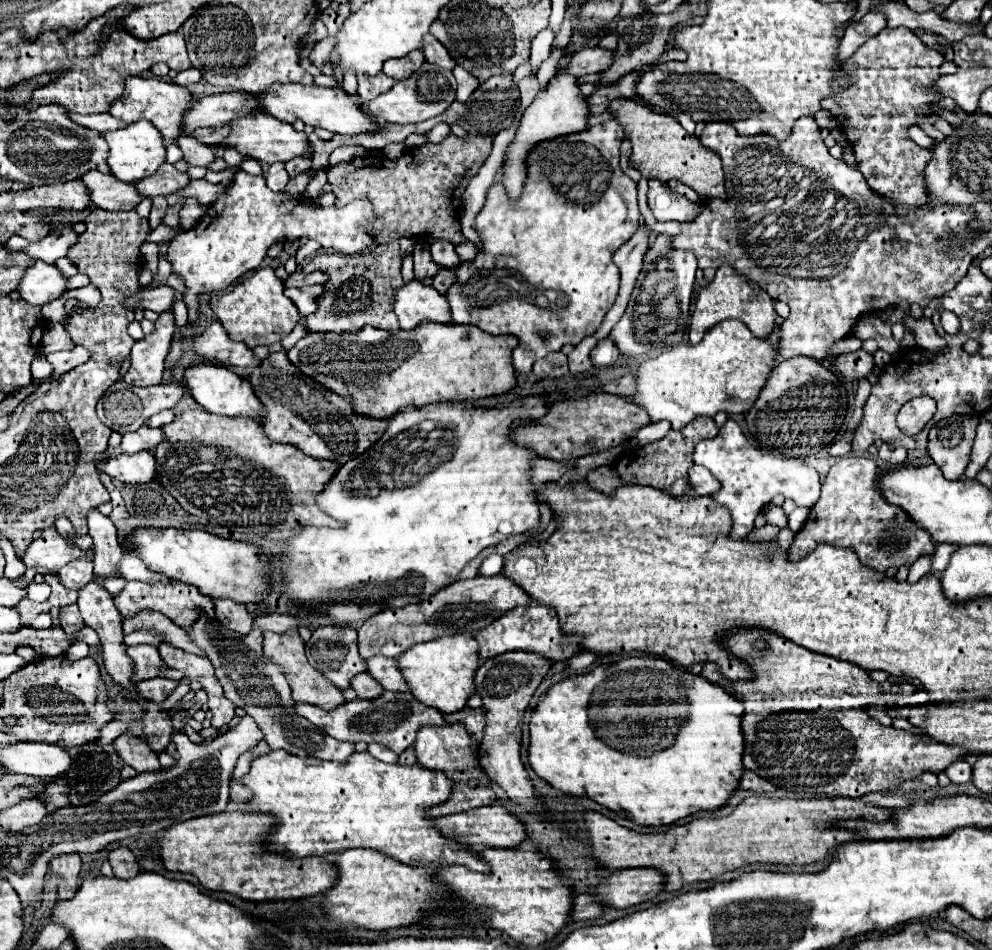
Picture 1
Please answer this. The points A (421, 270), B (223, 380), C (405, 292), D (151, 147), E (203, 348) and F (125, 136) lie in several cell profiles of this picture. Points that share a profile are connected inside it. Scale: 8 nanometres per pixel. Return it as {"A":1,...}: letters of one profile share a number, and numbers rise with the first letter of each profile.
{"A":1,"B":2,"C":3,"D":4,"E":5,"F":4}

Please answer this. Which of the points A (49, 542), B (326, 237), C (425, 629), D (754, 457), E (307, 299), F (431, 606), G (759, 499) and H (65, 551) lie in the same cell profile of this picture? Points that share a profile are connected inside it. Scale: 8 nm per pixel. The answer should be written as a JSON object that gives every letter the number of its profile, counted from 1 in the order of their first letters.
{"A":1,"B":2,"C":3,"D":4,"E":5,"F":3,"G":4,"H":1}

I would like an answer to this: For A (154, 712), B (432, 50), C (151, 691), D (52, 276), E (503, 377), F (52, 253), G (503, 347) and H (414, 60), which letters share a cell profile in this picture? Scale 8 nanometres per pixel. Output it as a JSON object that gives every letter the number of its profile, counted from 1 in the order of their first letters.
{"A":1,"B":2,"C":3,"D":4,"E":5,"F":6,"G":5,"H":7}

